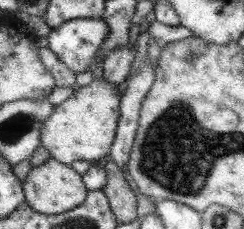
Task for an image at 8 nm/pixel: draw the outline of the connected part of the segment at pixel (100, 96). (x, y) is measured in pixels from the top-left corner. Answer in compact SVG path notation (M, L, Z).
M104 77L94 79L90 85L76 87L74 94L57 106L56 112L42 130L42 145L50 150L52 158L72 166L76 160L97 164L98 160L112 154L121 116L119 87Z

